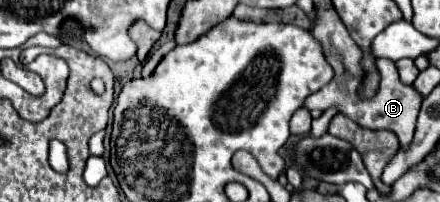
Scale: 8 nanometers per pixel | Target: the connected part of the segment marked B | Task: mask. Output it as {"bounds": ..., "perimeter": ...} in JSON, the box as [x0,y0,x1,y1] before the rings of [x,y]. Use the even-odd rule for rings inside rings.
{"bounds":[291,43,421,147],"perimeter":[[[321,43],[327,61],[331,63],[335,75],[327,87],[323,87],[317,93],[311,93],[303,107],[307,109],[299,109],[295,111],[295,115],[291,117],[291,133],[309,133],[311,129],[311,115],[309,111],[319,109],[319,111],[327,111],[331,107],[335,107],[339,113],[343,113],[347,117],[351,117],[355,123],[359,123],[365,129],[391,129],[393,133],[397,133],[401,147],[407,147],[413,139],[415,133],[415,123],[419,115],[421,107],[421,95],[411,87],[411,85],[403,85],[399,81],[395,63],[391,59],[377,59],[377,69],[381,73],[381,83],[377,89],[377,95],[373,99],[363,101],[355,91],[361,83],[361,75],[359,75],[359,59],[361,59],[361,51],[331,51],[331,47],[327,47],[327,43]]]}

